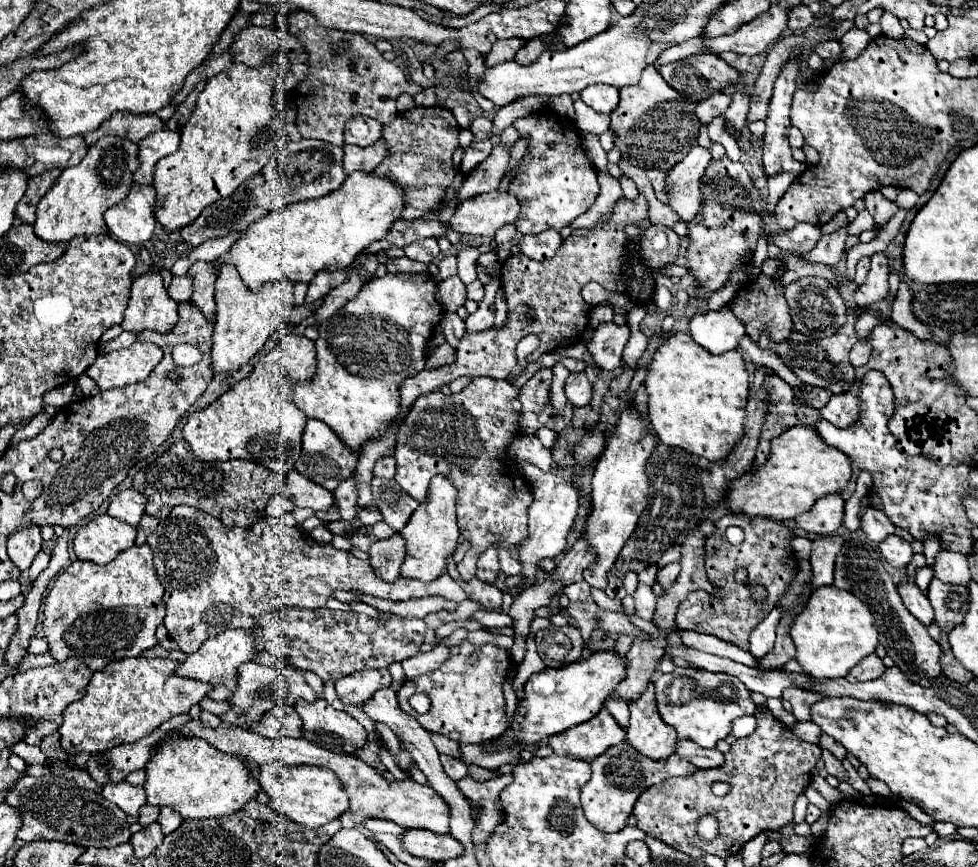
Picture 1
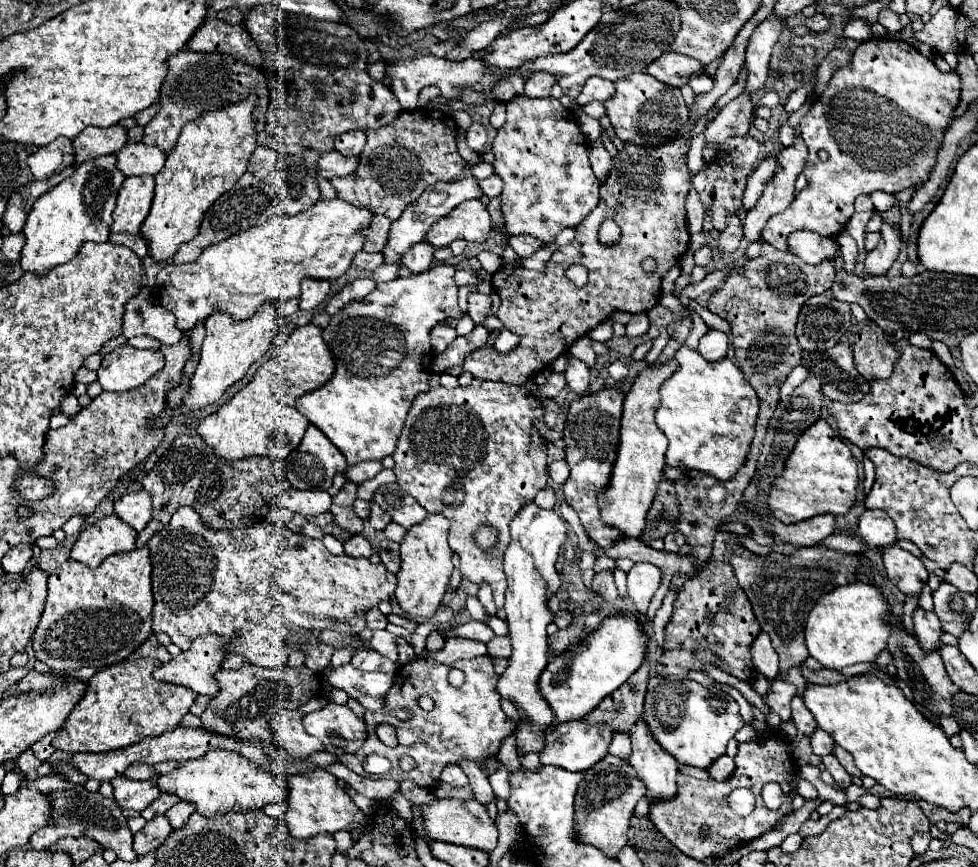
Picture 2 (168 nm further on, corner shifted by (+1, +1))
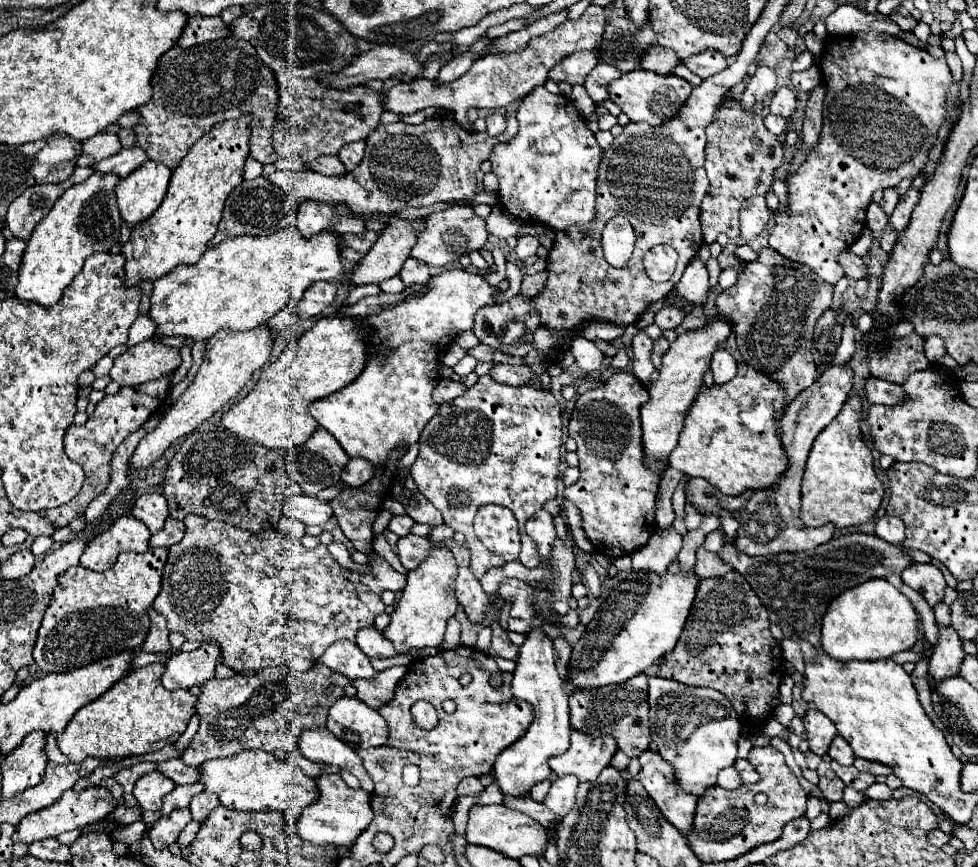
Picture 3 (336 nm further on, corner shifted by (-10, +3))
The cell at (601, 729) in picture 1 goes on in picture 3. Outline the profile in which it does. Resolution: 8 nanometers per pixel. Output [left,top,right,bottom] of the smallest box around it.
[549,729,617,781]

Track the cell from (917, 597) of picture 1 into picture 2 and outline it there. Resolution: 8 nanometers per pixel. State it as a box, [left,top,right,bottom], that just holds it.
[914,607,944,653]

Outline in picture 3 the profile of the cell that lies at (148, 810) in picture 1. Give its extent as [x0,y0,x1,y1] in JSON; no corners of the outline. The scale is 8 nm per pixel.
[161,783,203,813]

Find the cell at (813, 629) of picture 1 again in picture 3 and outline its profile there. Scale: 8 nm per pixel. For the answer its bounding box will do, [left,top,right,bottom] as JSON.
[821,579,919,663]

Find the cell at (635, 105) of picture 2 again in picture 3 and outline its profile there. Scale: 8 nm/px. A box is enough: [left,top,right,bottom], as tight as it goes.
[609,69,693,127]

